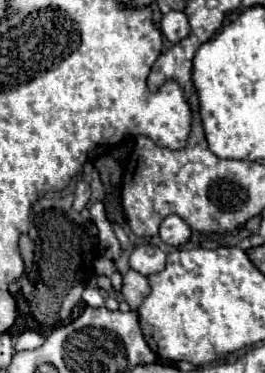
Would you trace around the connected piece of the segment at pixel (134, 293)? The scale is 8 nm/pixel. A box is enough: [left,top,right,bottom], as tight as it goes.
[121,270,149,312]

